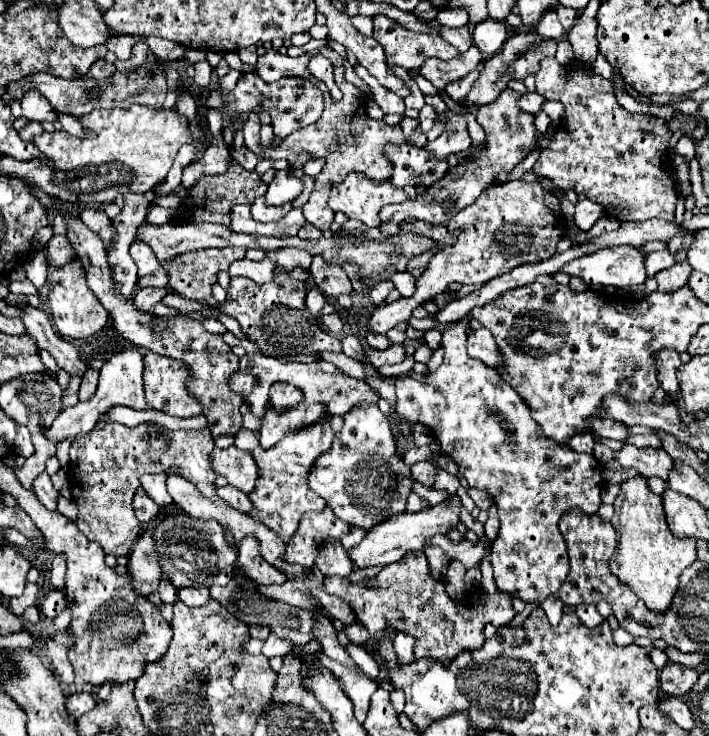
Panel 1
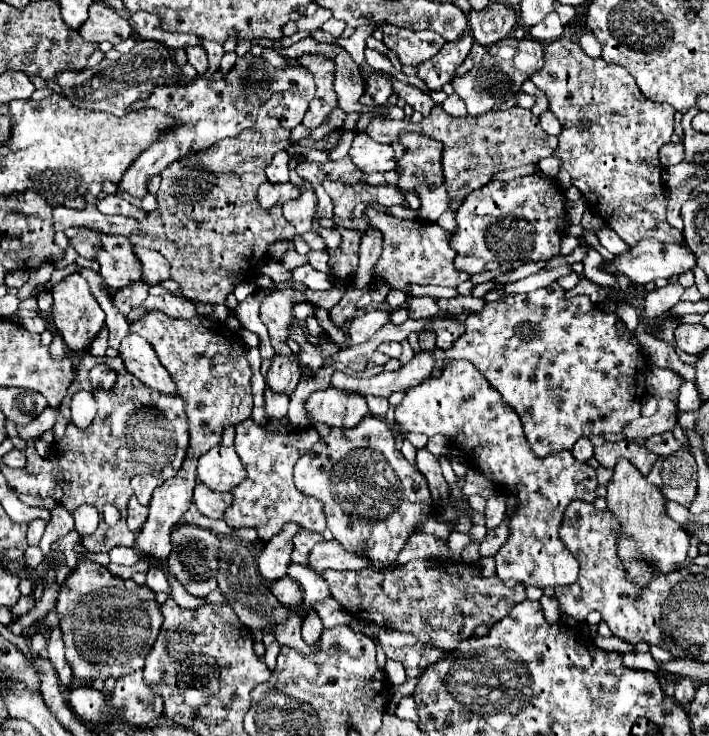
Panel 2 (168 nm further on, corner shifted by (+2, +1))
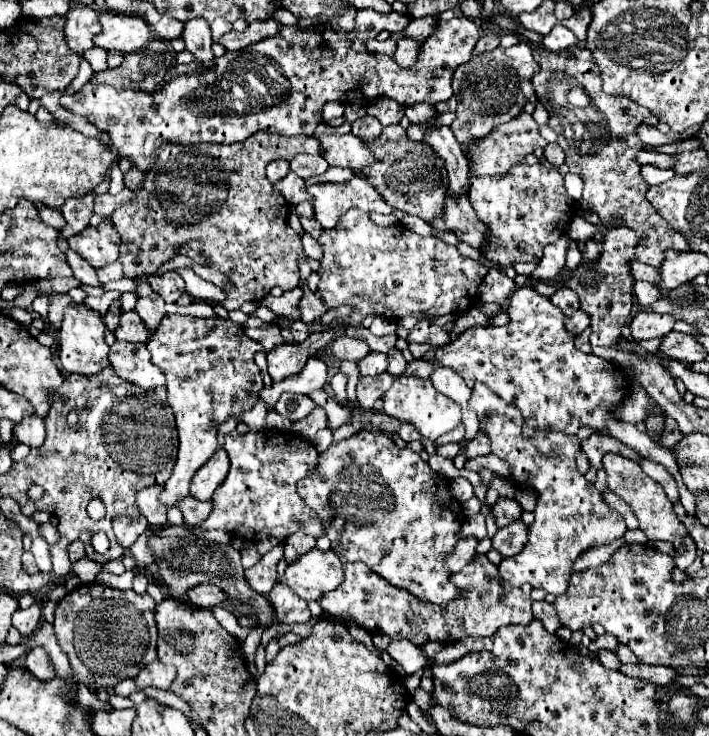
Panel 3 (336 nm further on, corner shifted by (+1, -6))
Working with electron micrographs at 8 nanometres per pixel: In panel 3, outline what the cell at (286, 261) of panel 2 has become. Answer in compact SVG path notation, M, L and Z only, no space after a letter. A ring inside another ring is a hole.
M259 131L251 135L251 139L233 145L197 143L183 147L163 147L163 151L159 151L155 171L151 171L151 175L145 175L145 185L137 193L137 201L131 205L121 205L111 215L111 221L121 237L119 261L125 275L135 279L155 273L155 269L177 255L177 247L189 241L201 241L201 257L209 261L207 267L221 271L229 279L229 285L221 287L227 297L221 305L227 311L239 309L247 301L261 301L273 287L281 287L283 291L297 287L299 259L307 259L307 255L303 251L299 233L293 231L287 223L289 205L267 181L265 167L267 163L281 157L285 157L285 161L291 161L295 153L321 155L323 151L319 149L321 145L313 137L281 137L267 131Z

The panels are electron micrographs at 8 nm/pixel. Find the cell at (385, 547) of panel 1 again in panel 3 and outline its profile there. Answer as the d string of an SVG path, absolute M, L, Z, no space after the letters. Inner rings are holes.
M315 547L287 565L279 581L289 585L305 601L319 601L323 593L343 583L343 563L335 551L321 551Z

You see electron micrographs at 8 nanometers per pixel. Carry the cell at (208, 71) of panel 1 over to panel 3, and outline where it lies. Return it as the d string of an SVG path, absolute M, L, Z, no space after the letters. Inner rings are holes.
M191 19L191 23L185 23L185 29L181 33L181 39L187 45L187 51L193 53L193 57L201 63L209 63L215 59L211 51L211 29L203 19Z

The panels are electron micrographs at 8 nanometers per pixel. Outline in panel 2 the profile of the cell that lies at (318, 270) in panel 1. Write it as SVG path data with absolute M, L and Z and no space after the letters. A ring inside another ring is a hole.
M310 250L308 252L308 258L310 258L310 264L316 270L330 274L330 268L328 268L328 252L326 250Z

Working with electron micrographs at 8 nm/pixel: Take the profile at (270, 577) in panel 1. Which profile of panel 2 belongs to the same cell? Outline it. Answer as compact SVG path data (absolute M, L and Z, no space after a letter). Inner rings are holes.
M284 576L276 582L272 582L270 592L286 608L298 608L298 604L302 604L302 588L298 588L298 584L294 584L294 580L290 580L290 576Z

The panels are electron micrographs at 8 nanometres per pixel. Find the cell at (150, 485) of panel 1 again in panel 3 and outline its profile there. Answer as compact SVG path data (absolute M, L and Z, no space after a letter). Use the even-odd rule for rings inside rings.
M159 485L137 491L137 507L147 517L147 521L155 527L161 527L167 523L167 507L163 507L157 499L159 491L161 491Z

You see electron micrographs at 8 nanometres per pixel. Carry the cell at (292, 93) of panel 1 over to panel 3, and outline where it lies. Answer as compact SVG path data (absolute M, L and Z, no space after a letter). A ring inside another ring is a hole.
M361 9L357 11L355 33L335 33L325 25L315 25L305 31L283 27L275 37L267 37L243 51L227 51L223 57L217 57L215 71L173 77L155 95L113 91L107 85L87 83L73 97L63 97L61 105L87 117L101 131L107 131L117 153L145 175L155 167L157 149L163 143L231 145L257 131L313 135L321 107L327 101L349 103L355 99L373 101L377 97L389 97L403 107L419 101L447 101L453 95L451 77L455 69L471 59L471 51L479 41L479 27L473 19L453 17L441 21L439 29L422 43L419 61L413 69L399 67L387 55L369 51L357 53L351 49L355 39L369 41L381 31L402 31L406 20L409 20L406 14L396 11L379 13L375 9Z

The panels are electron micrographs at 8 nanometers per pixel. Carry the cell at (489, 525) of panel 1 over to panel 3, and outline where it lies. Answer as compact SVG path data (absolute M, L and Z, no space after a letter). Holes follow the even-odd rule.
M497 499L497 503L491 507L491 513L493 513L493 519L495 519L495 525L497 527L505 527L513 521L517 521L521 517L521 505L515 501L515 499Z

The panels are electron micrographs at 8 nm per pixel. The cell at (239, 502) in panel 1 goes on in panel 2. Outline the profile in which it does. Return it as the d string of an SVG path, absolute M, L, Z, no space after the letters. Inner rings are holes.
M198 484L194 488L194 504L198 512L208 518L224 518L224 510L226 506L230 506L230 502L232 502L230 492L214 492L204 484Z

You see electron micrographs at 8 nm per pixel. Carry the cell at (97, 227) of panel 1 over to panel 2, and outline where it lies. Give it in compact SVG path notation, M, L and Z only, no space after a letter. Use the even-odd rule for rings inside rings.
M104 234L100 236L100 250L98 250L98 264L100 264L100 274L104 282L120 290L128 286L130 282L140 282L144 280L142 276L142 264L136 258L132 244L128 242L126 236L112 236Z

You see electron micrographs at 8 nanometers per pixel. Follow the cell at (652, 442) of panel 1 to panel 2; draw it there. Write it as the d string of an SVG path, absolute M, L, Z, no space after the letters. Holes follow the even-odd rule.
M664 432L664 434L650 436L650 438L646 440L646 448L648 448L650 452L658 454L658 456L668 456L668 454L674 454L674 452L678 452L678 450L690 454L688 444L682 444L680 440L676 440L672 432Z

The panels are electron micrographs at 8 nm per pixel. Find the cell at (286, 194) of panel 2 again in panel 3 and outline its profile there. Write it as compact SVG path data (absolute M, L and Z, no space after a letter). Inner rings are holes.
M289 173L287 177L283 177L283 179L281 179L279 183L275 183L273 187L285 197L285 201L287 201L289 205L297 205L297 203L301 203L301 201L309 201L309 199L311 199L311 195L307 193L307 189L305 189L305 185L303 185L303 179L297 177L295 173Z

